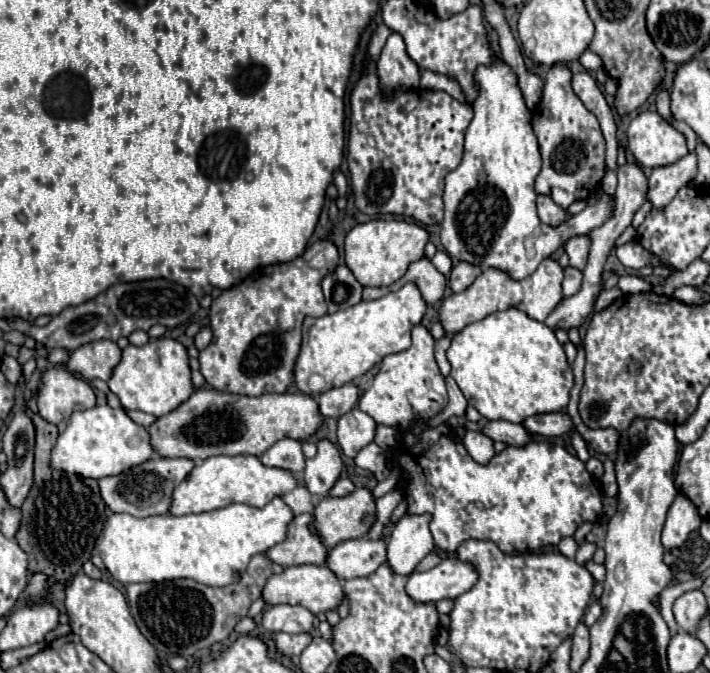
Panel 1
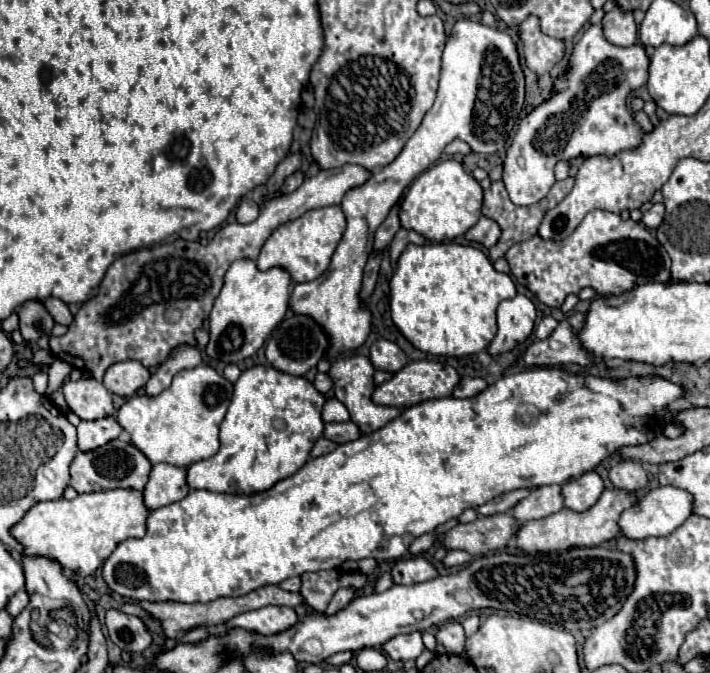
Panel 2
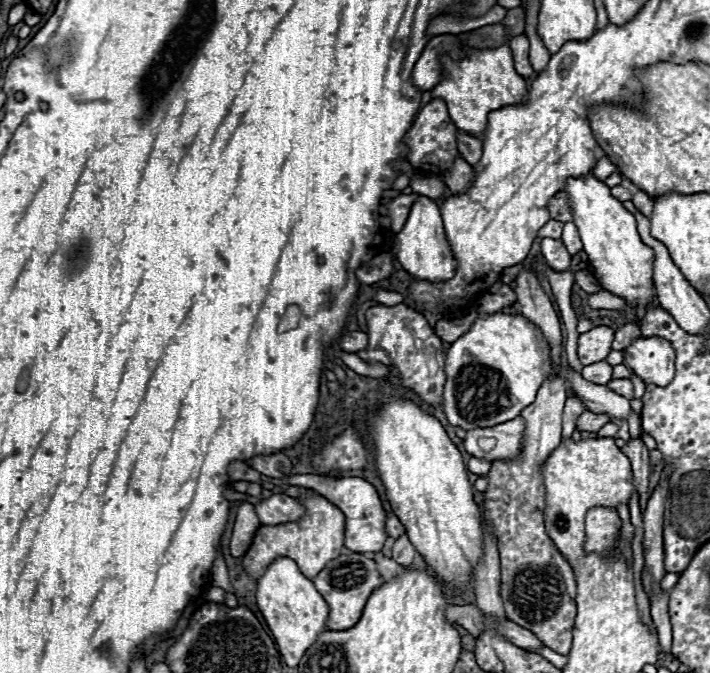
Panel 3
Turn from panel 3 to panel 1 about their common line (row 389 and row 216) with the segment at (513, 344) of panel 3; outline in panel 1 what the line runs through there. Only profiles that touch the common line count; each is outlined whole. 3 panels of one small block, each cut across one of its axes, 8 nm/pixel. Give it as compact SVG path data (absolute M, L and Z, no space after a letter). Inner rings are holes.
M498 56L492 66L480 66L476 70L476 80L480 82L480 96L472 104L474 118L466 130L464 158L456 170L446 176L444 186L444 220L440 224L440 240L444 250L462 262L470 262L474 266L496 268L506 272L514 280L522 280L530 276L544 258L550 258L558 248L562 248L570 238L588 234L590 230L602 226L606 218L612 214L614 202L606 194L594 206L586 206L580 214L574 214L566 220L566 224L546 226L536 212L536 192L534 180L540 172L540 152L536 144L536 136L530 126L530 112L522 100L522 92L518 88L516 74L502 62Z

